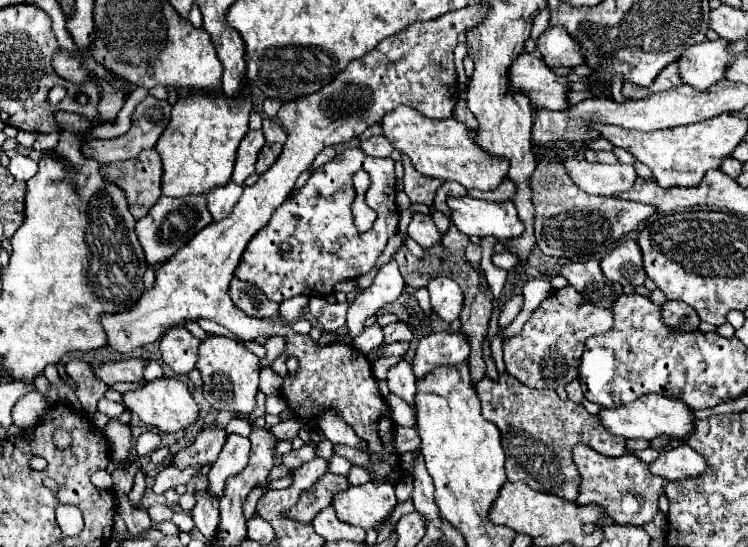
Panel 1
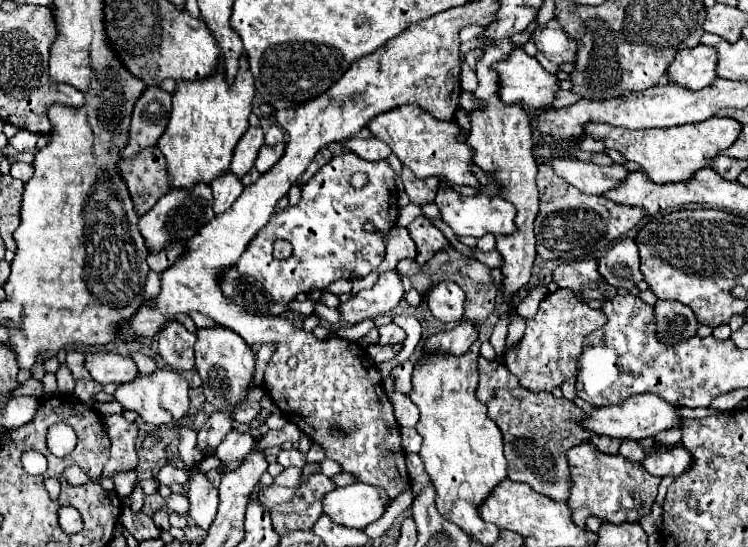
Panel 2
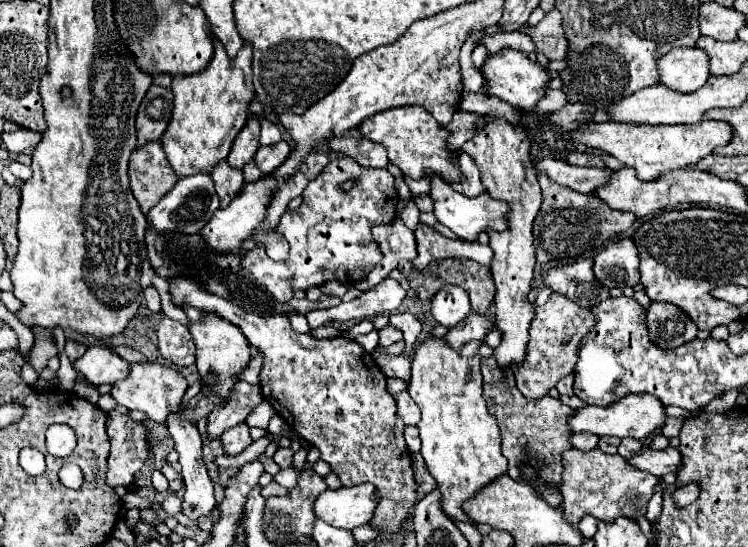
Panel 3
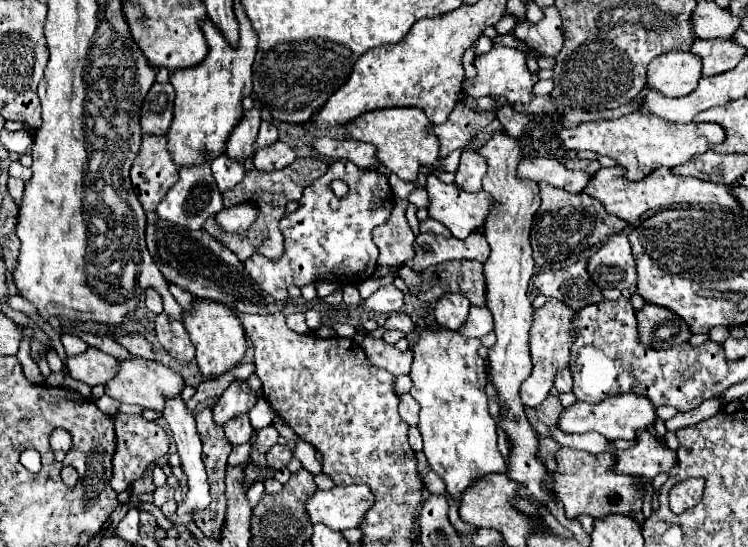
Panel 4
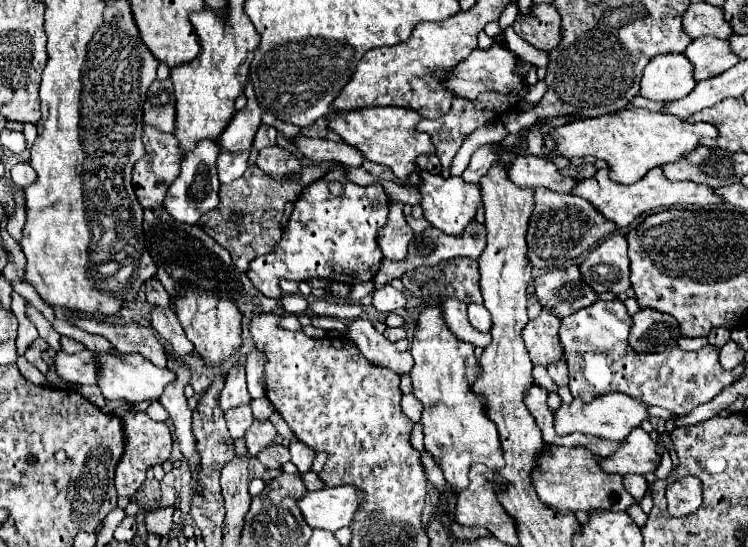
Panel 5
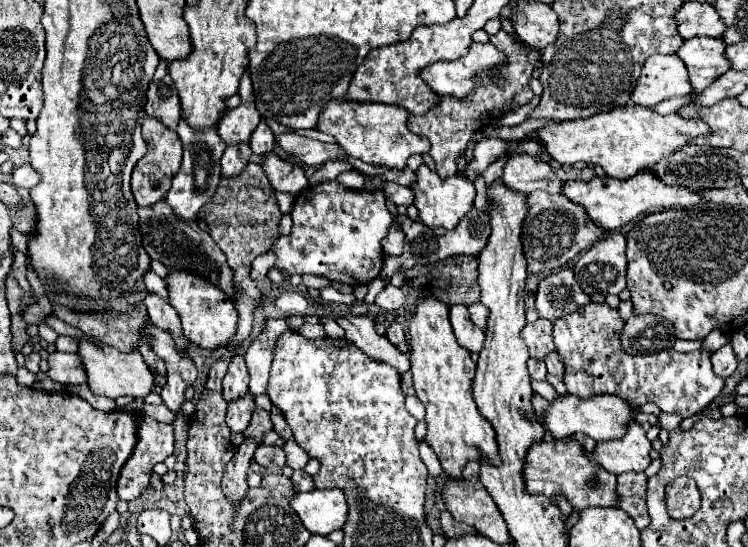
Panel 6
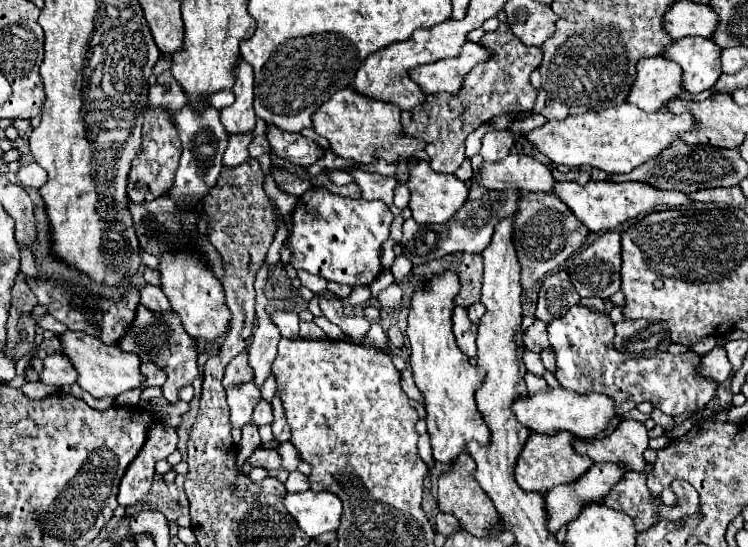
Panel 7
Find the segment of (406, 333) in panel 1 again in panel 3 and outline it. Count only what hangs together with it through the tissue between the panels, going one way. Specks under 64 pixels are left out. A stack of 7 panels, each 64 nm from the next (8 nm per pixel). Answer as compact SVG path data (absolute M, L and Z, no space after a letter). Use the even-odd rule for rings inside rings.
M384 326L382 330L378 330L378 336L380 336L380 340L378 340L378 344L380 346L390 346L390 344L394 344L394 342L398 342L398 340L402 340L402 332L398 330L398 328L394 328L394 326Z

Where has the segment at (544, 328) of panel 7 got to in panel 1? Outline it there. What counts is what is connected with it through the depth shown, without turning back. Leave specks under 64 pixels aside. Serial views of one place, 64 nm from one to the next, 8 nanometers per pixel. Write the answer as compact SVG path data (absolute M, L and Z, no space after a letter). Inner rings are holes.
M572 286L554 290L530 316L518 336L504 340L504 362L510 376L528 388L564 388L578 378L578 364L588 336L608 332L612 328L612 312L588 304Z

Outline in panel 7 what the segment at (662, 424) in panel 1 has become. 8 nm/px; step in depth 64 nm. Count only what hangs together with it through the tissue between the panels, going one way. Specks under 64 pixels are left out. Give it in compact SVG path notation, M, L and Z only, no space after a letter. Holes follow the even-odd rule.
M544 390L538 394L528 394L528 398L520 398L514 402L512 412L516 414L516 418L528 426L534 432L542 432L542 434L552 434L552 432L570 432L574 436L584 436L584 438L596 438L598 434L602 434L610 420L616 418L616 404L612 404L612 400L608 400L608 396L602 394L576 394L572 390Z

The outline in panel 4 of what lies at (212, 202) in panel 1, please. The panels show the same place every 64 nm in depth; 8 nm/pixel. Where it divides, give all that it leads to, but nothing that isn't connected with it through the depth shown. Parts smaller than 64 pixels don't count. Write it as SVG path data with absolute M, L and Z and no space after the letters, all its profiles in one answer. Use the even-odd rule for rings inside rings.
M218 156L212 162L212 174L218 184L218 190L224 194L228 188L234 188L244 178L244 166L242 162L228 160L228 156Z

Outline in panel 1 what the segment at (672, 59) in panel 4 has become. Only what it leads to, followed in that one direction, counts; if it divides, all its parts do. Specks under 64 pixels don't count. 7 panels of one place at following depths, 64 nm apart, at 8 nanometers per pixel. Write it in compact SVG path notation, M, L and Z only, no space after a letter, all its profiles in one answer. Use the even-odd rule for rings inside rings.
M706 40L686 48L678 60L680 76L696 90L706 90L712 84L724 80L724 68L732 64L732 52L728 52L730 40Z

